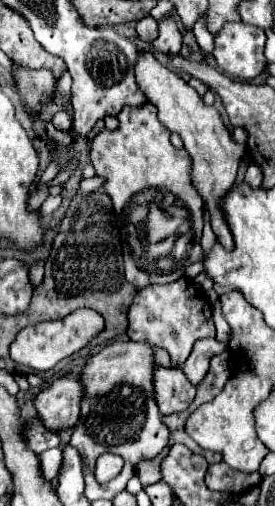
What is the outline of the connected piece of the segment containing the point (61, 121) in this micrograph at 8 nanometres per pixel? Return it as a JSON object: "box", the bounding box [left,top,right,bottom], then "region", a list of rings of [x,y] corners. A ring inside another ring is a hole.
{"box":[52,111,72,131],"region":[[[58,111],[58,113],[54,115],[52,123],[54,123],[54,127],[60,129],[60,131],[70,131],[70,127],[72,127],[72,119],[70,119],[70,115],[64,113],[64,111]]]}

